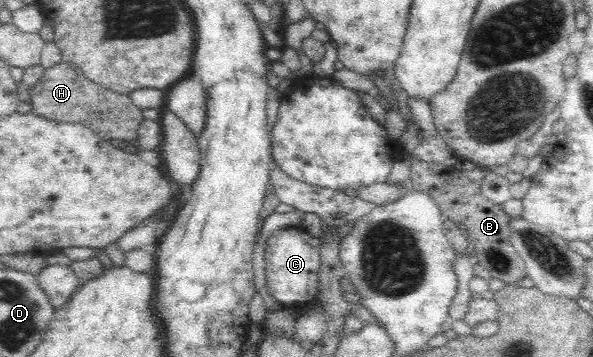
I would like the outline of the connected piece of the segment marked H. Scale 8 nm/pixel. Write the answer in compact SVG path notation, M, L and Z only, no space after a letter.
M63 61L46 68L41 80L29 92L32 112L36 115L58 123L81 124L106 141L116 138L124 142L137 138L144 119L142 108L135 106L128 94L119 94L91 82L79 67Z

